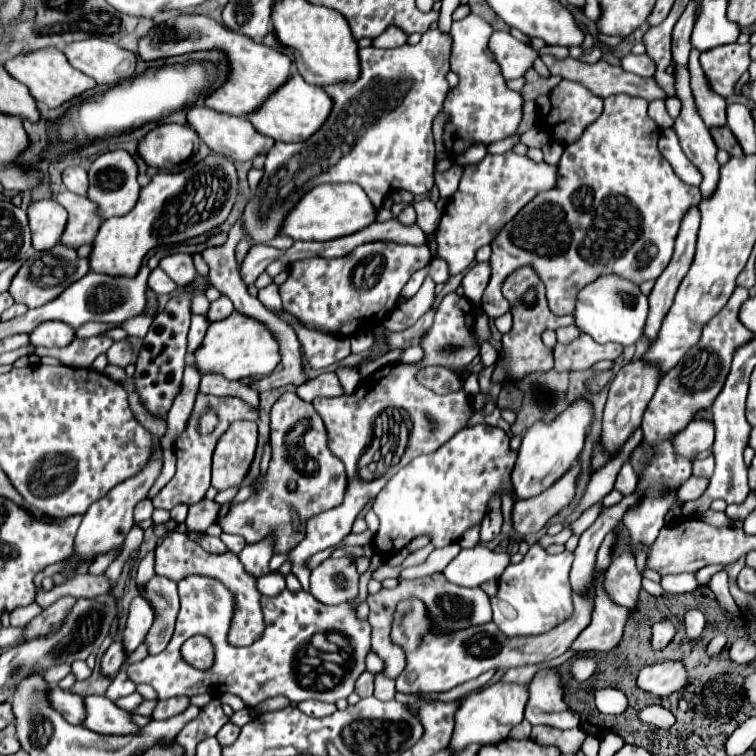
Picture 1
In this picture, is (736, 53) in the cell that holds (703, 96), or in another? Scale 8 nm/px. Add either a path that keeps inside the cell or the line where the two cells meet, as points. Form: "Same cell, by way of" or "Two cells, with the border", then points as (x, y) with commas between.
Two cells, with the border (712, 90), (719, 94), (719, 96), (723, 96), (723, 98), (726, 98)

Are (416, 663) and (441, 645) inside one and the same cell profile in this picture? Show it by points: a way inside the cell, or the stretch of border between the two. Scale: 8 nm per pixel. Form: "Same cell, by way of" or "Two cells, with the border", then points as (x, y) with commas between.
Same cell, by way of (429, 658)

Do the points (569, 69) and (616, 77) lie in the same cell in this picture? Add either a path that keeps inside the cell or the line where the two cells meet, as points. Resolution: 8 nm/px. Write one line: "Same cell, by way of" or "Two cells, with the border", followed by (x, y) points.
Same cell, by way of (593, 79)

